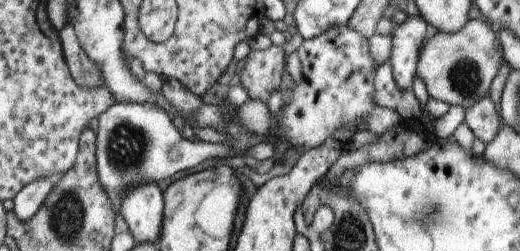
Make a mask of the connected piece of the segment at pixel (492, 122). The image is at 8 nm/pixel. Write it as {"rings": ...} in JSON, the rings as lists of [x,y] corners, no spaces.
{"rings":[[[488,94],[465,109],[463,122],[466,123],[474,138],[478,138],[484,144],[489,143],[502,126],[497,107],[489,99]]]}

